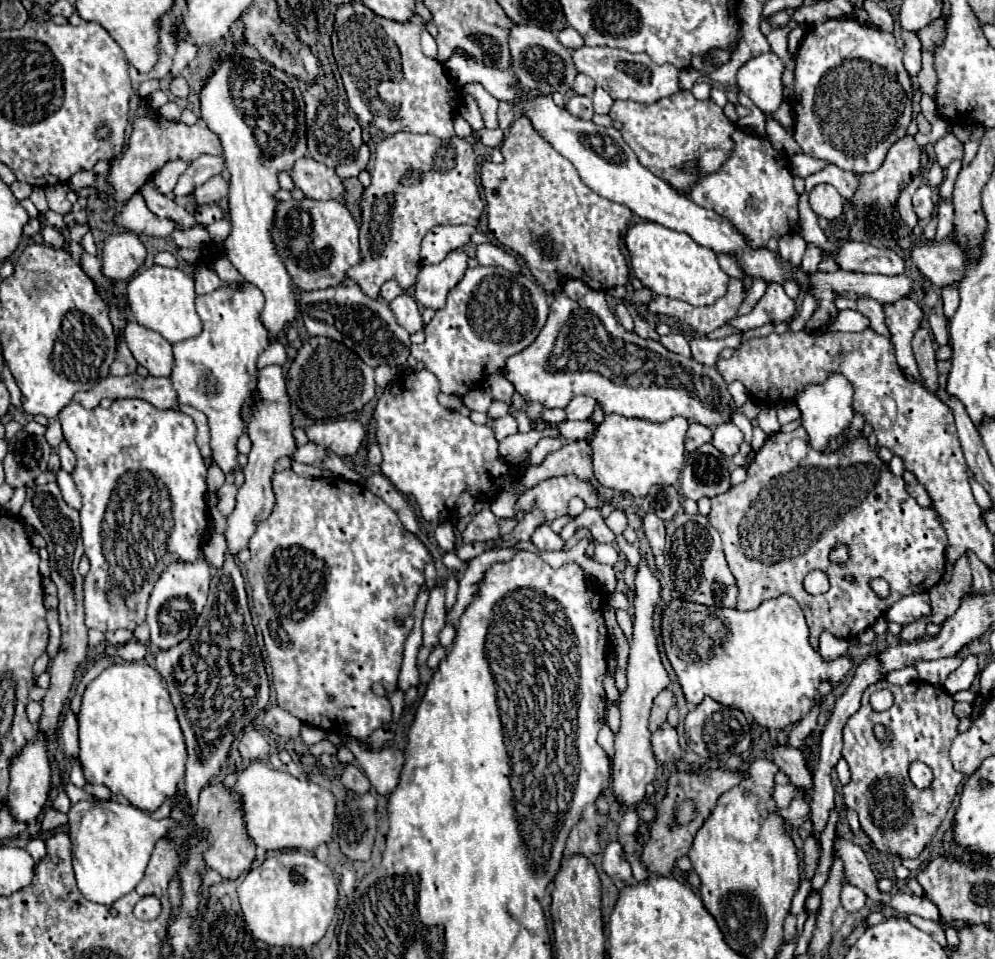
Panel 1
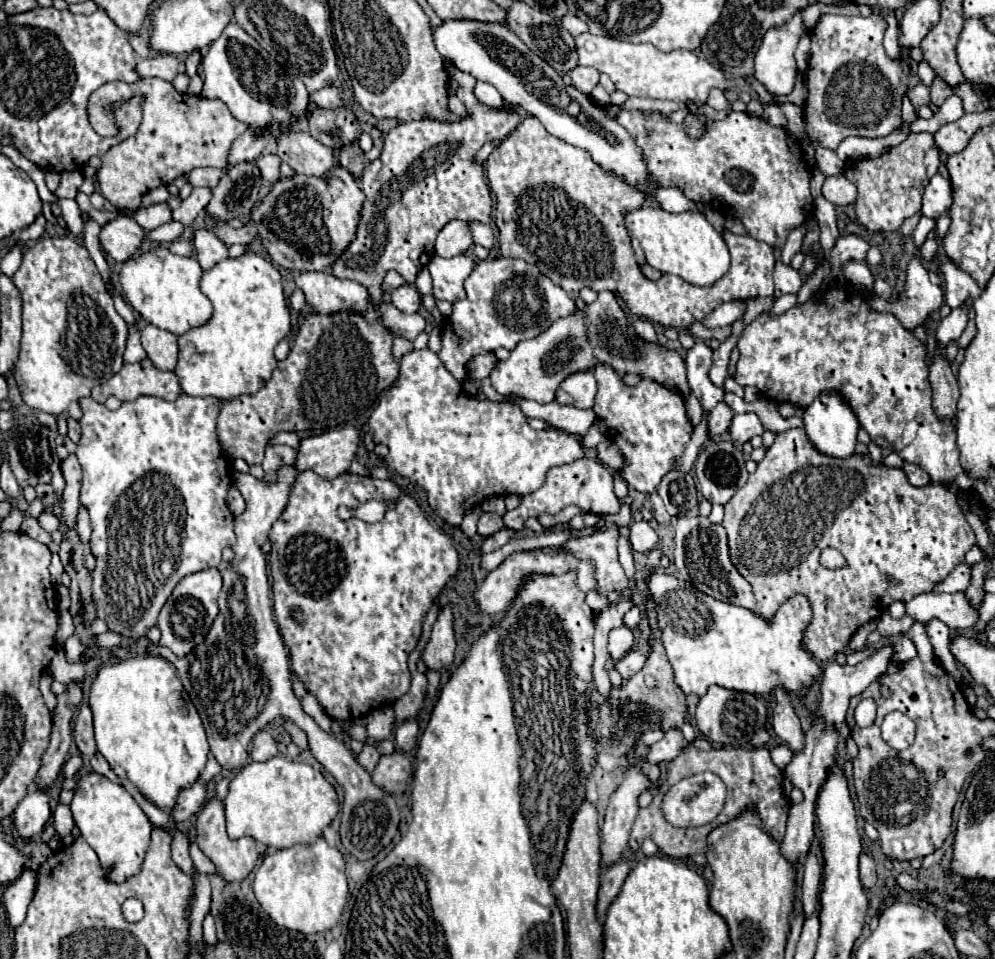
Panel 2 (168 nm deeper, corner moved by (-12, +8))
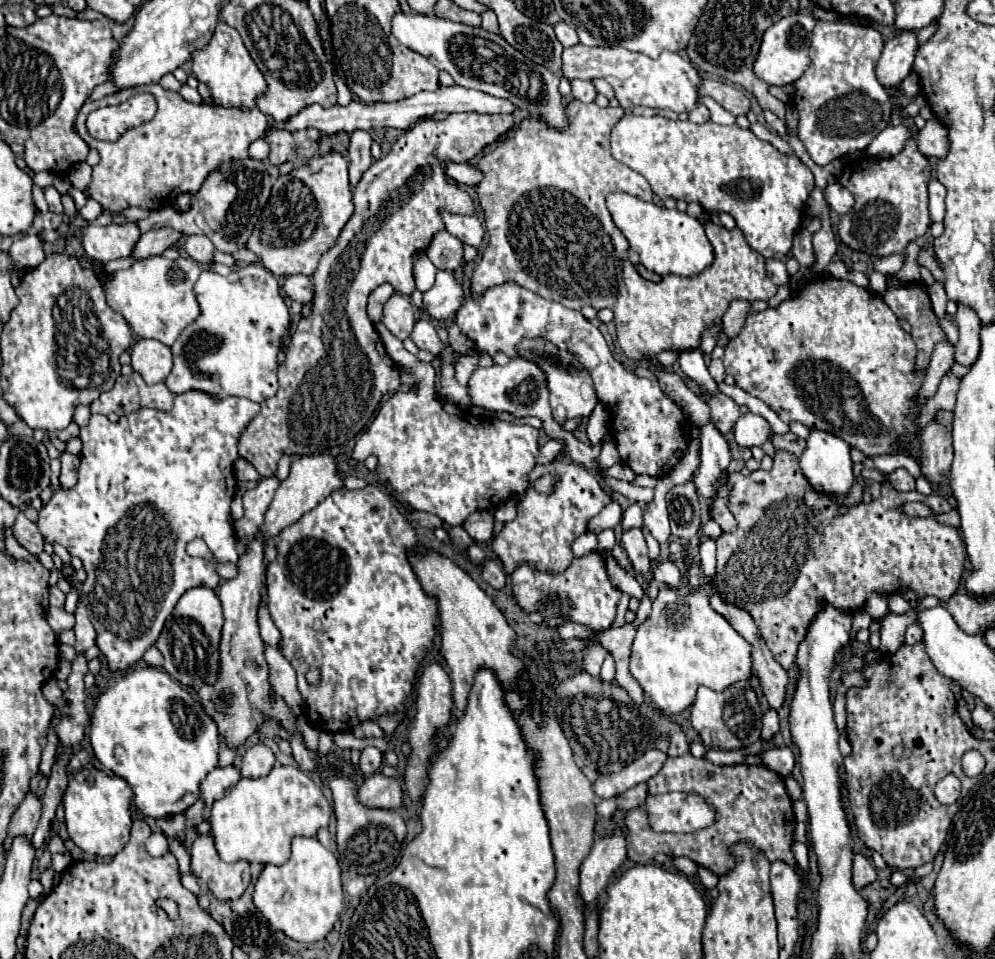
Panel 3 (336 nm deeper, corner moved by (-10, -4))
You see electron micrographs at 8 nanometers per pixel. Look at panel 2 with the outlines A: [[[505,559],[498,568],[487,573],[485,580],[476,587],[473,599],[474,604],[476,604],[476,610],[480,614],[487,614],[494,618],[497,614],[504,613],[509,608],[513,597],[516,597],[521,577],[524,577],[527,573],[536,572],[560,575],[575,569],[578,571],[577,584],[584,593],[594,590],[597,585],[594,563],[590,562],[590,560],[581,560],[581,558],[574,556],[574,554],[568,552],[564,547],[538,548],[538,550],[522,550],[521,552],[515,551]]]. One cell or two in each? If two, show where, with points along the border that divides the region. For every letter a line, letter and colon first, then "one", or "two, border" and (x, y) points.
A: one

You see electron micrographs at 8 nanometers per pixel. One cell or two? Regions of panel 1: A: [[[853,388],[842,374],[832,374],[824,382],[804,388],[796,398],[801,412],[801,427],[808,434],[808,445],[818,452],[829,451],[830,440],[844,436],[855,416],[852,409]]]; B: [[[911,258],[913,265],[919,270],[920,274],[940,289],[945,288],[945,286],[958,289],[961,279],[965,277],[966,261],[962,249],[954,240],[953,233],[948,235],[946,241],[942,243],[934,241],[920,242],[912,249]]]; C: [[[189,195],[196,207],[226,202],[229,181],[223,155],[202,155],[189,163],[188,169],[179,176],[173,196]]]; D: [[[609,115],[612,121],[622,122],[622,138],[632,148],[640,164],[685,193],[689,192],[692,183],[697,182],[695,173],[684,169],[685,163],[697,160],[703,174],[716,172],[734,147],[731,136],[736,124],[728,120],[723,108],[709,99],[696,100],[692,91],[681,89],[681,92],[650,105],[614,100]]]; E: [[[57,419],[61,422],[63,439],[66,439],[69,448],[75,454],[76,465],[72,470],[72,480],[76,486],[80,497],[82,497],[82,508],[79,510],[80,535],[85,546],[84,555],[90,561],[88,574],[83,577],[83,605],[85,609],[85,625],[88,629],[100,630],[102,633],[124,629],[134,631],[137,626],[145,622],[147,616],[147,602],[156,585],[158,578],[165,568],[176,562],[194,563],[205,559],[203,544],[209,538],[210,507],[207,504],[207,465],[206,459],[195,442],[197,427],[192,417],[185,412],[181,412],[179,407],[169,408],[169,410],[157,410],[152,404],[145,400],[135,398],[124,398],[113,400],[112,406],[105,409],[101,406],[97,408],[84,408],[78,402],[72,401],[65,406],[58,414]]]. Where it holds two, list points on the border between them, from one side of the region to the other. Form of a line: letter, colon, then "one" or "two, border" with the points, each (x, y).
A: one
B: one
C: two, border (225, 174), (210, 177), (190, 194)
D: one
E: one

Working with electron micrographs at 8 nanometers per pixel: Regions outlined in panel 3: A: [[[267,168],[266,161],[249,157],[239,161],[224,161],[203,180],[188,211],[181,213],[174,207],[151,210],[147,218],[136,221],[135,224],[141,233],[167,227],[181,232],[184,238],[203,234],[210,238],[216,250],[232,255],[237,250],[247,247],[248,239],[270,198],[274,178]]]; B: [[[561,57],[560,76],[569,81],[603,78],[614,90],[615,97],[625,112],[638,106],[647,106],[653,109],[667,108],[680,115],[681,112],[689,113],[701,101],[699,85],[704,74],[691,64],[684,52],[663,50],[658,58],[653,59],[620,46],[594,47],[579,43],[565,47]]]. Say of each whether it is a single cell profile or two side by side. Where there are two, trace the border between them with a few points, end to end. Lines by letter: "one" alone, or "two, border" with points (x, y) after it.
A: one
B: one

